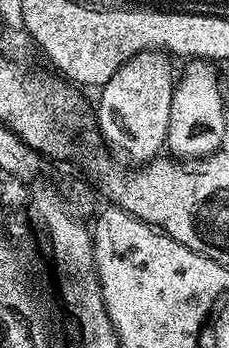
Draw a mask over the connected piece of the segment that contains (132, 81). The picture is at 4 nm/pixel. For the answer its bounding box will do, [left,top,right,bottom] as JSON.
[94,50,174,165]

